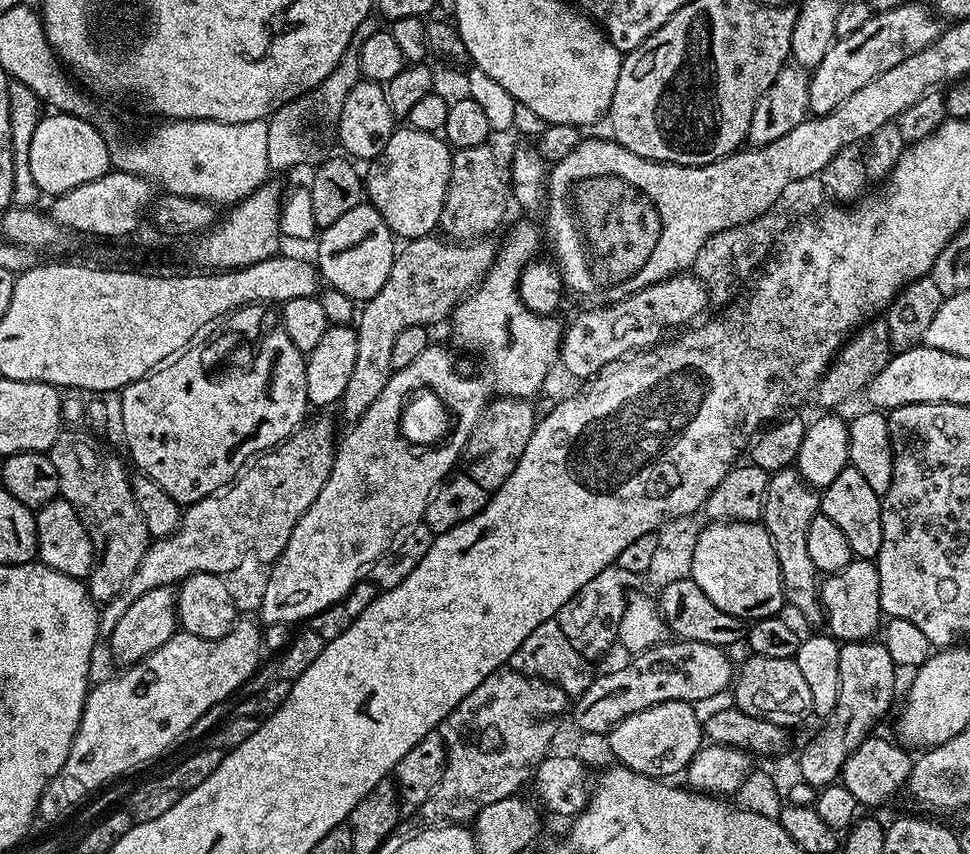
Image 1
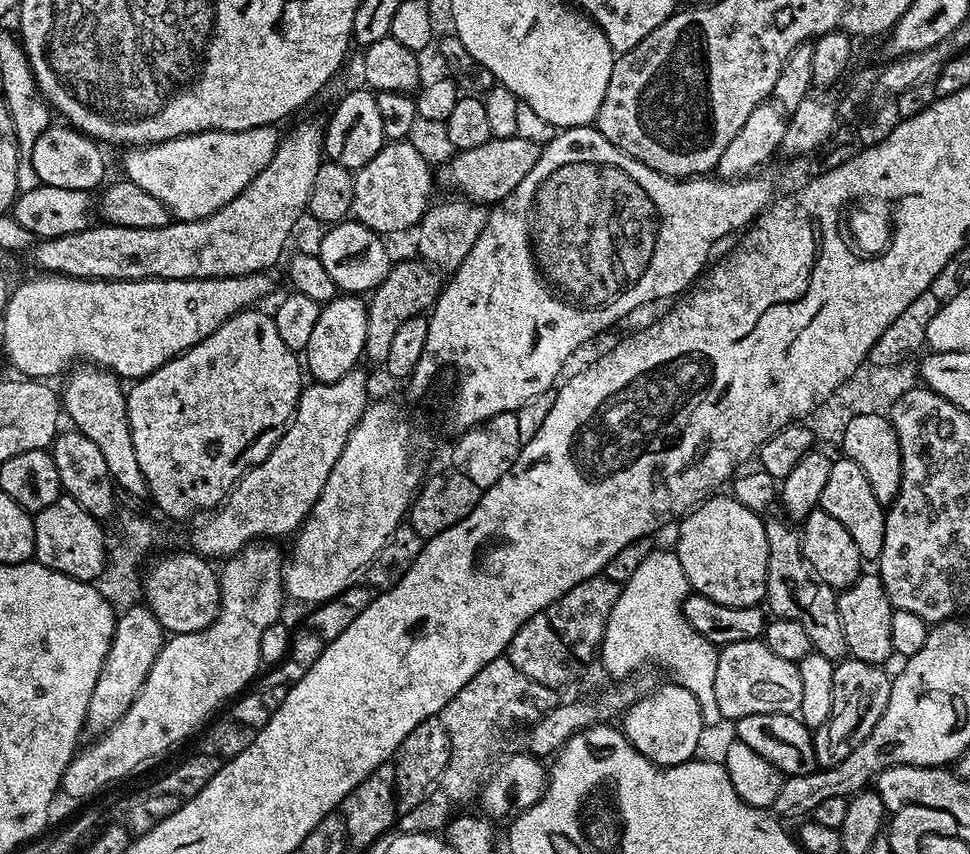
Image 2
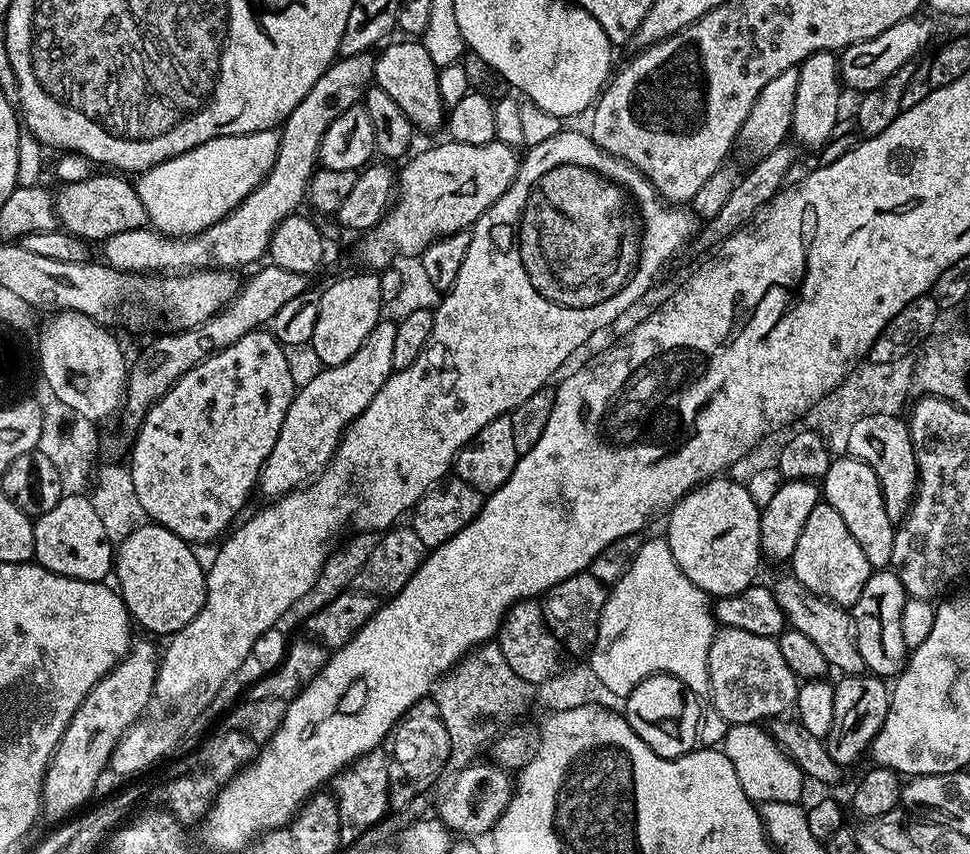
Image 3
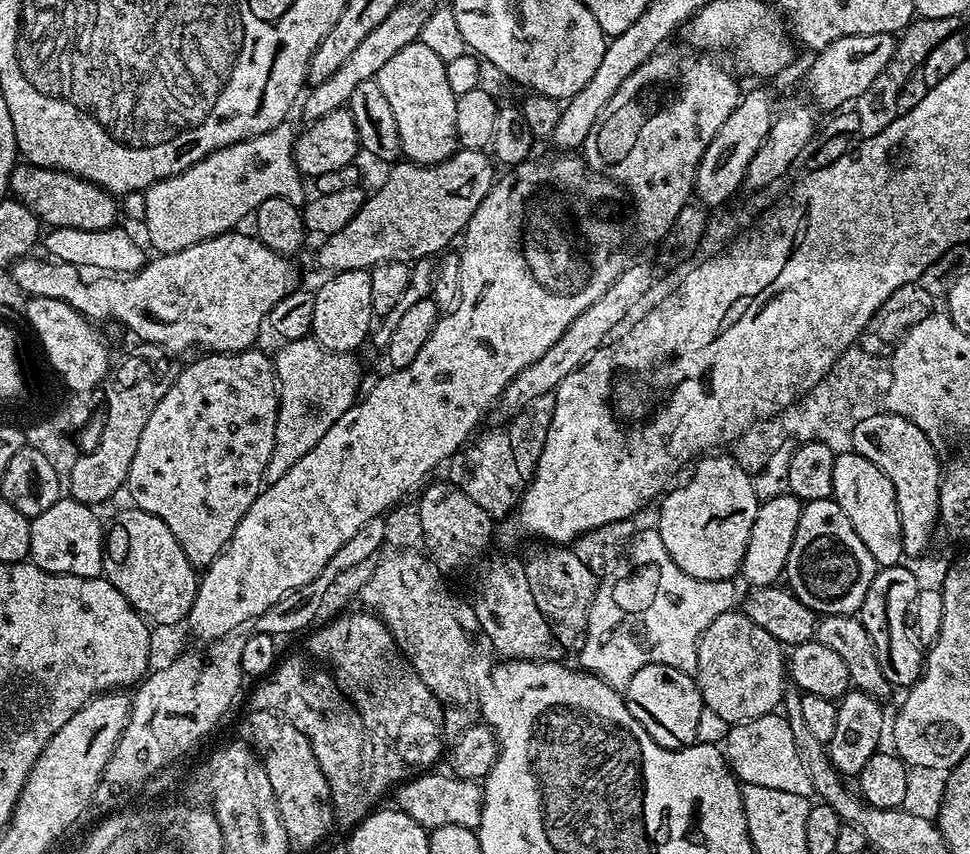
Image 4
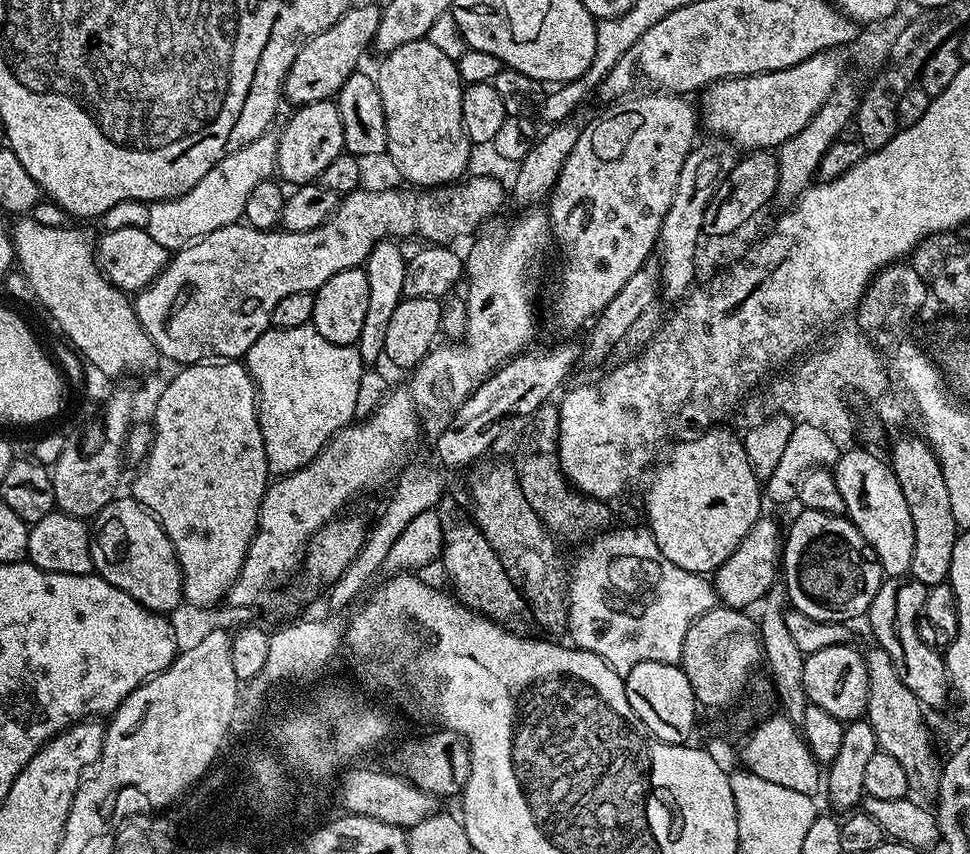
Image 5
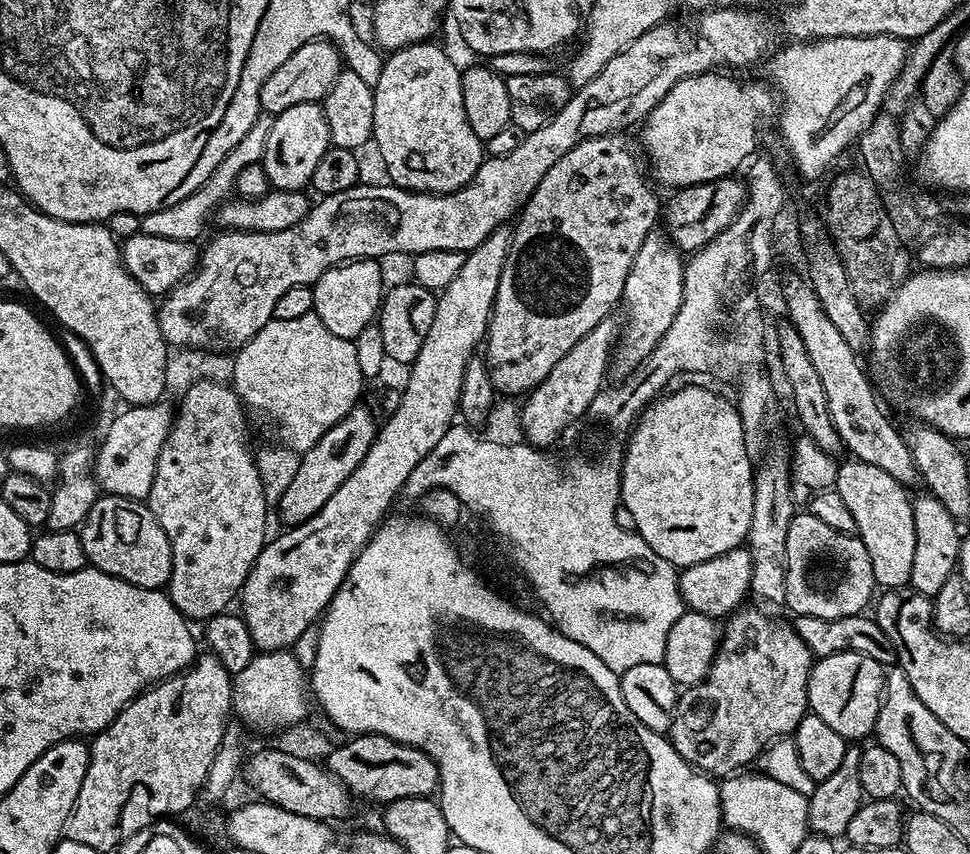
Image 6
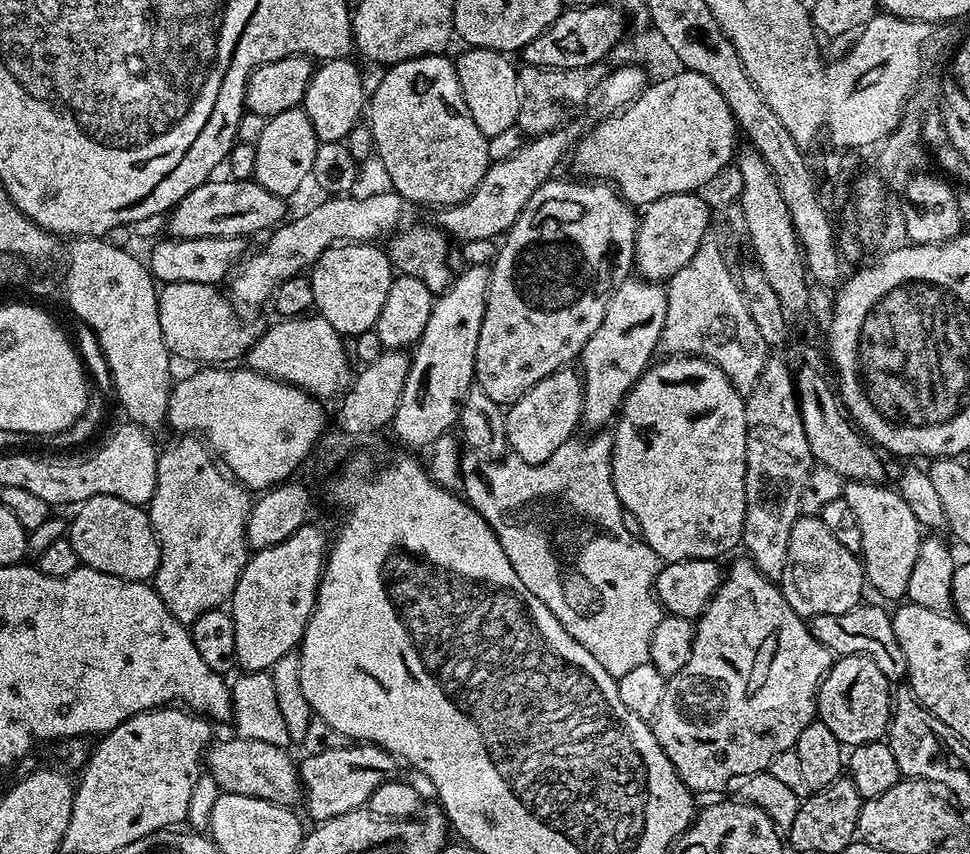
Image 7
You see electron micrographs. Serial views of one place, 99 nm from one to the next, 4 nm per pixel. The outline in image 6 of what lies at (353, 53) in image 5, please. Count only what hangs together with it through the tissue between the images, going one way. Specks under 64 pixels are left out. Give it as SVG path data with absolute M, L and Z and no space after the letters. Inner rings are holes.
M327 38L308 41L295 50L294 54L262 83L259 111L274 118L282 114L282 110L290 110L290 106L323 101L341 71L342 53L333 41Z

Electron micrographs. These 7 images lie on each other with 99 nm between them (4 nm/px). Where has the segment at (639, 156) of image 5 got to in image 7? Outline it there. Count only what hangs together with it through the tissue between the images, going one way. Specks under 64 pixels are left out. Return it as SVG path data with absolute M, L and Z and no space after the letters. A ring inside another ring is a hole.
M550 178L526 202L522 214L513 222L499 245L495 259L491 261L488 273L488 297L486 298L486 314L482 318L482 330L478 334L478 350L476 351L475 387L485 392L486 396L501 406L514 403L526 390L530 390L542 378L554 374L560 368L567 368L579 357L580 351L590 342L594 330L602 326L602 314L606 314L608 300L616 285L633 271L636 256L636 226L638 212L633 205L621 198L620 193L608 182L585 182L580 178L572 180L556 180Z

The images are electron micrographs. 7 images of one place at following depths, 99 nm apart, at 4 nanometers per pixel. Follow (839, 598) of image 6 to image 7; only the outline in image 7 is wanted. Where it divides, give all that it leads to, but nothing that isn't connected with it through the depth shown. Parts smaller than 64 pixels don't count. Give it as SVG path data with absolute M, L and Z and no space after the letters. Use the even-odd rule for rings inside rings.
M800 516L790 530L789 550L786 554L785 570L778 581L780 593L790 602L790 606L799 616L811 618L818 614L842 614L861 603L863 592L866 592L866 577L861 557L846 550L821 520L815 516Z

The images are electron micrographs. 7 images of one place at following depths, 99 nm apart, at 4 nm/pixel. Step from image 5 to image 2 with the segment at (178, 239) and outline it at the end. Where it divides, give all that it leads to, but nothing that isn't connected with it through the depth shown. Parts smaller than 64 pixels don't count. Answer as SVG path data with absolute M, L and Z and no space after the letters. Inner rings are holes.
M267 124L241 132L199 132L179 136L161 144L132 146L125 151L128 153L124 156L123 175L130 182L134 182L134 186L142 186L146 194L154 194L154 198L165 204L176 220L201 220L238 198L242 190L251 188L254 178L258 178L258 174L266 170L270 158L274 158L281 139L281 129L277 125Z

